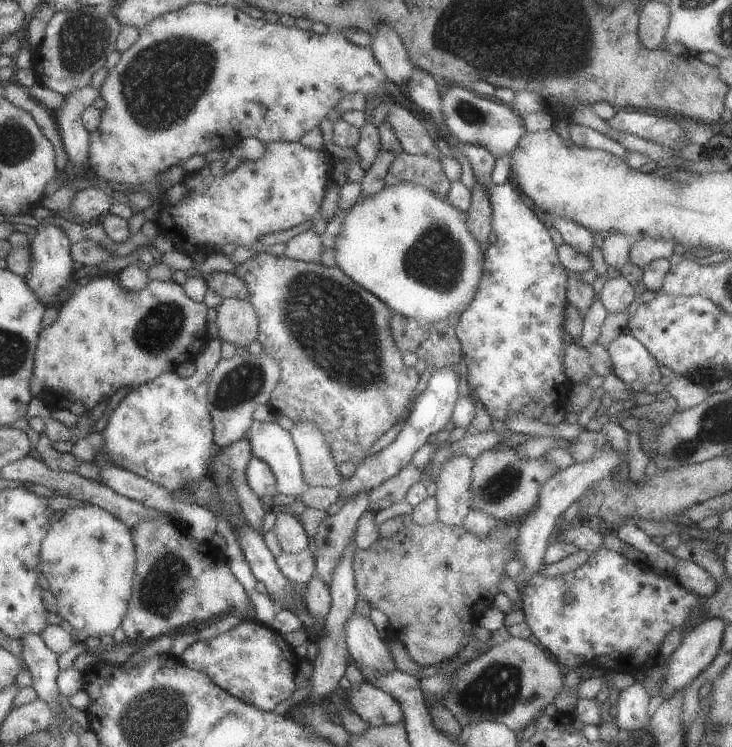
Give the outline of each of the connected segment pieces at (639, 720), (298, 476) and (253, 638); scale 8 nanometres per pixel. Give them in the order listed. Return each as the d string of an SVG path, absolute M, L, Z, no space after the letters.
M638 683L619 692L616 702L616 723L621 731L639 731L648 726L652 711L650 695Z
M252 421L244 437L248 439L251 455L263 460L272 469L276 479L275 485L280 494L292 494L299 498L309 489L302 476L301 464L292 435L285 428L273 421Z
M244 619L227 632L192 643L179 660L185 667L208 675L229 695L266 712L292 696L294 677L299 671L294 647L279 632L254 619Z

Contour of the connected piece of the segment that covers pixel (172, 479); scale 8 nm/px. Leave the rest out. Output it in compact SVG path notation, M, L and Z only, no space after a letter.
M212 338L209 346L196 358L196 370L189 378L181 378L175 372L164 372L154 380L144 383L136 390L130 391L114 408L109 417L106 429L101 432L106 443L100 453L106 455L114 466L122 467L150 482L167 488L171 493L182 490L188 483L209 477L207 462L215 446L213 442L212 419L208 410L207 390L209 374L221 359L221 340Z

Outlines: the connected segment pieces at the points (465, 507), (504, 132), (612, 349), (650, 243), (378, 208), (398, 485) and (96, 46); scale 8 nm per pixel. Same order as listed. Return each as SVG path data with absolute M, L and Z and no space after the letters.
M469 456L449 458L435 480L437 520L445 525L460 525L471 511L469 490L473 461Z
M450 84L441 92L442 110L447 124L447 133L463 143L474 143L500 158L512 154L518 141L524 136L525 122L519 112L494 97L478 94L466 85Z
M620 333L606 348L613 362L611 372L627 384L632 394L644 390L648 383L660 381L662 376L660 374L659 364L648 352L648 349L630 333Z
M651 237L638 239L631 245L629 262L644 268L653 260L670 259L674 252L681 251L677 241Z
M412 183L384 187L375 195L358 198L346 216L335 246L336 267L359 287L384 301L392 311L409 319L433 323L456 318L475 297L482 273L484 253L468 230L465 216L447 199Z
M411 463L406 465L398 474L380 483L369 492L368 509L374 511L400 503L407 495L408 489L420 482L422 473L423 470L418 470Z
M96 5L56 11L48 21L43 39L33 55L36 81L62 96L77 88L87 87L92 75L104 67L106 56L115 50L121 25L112 13Z

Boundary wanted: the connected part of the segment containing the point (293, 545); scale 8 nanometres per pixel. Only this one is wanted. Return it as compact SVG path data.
M280 507L277 509L277 515L273 522L273 530L283 552L297 553L305 549L311 538L301 525L298 516L281 511Z

